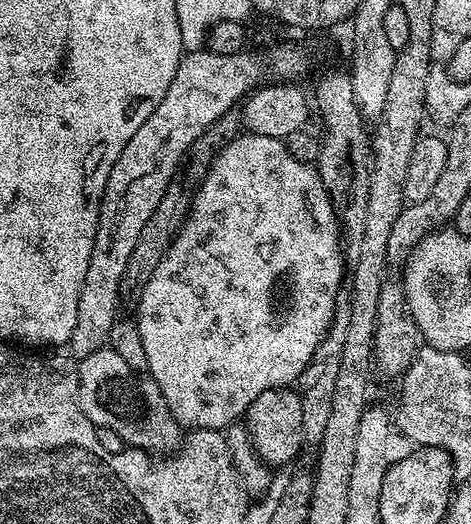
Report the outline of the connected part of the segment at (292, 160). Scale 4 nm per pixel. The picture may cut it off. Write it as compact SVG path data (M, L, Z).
M244 132L216 152L208 174L195 191L197 194L192 202L192 211L187 211L183 226L141 292L138 325L146 350L147 373L162 388L162 396L166 396L166 404L172 415L180 421L181 427L223 431L243 419L262 392L291 387L310 364L314 352L330 328L332 317L336 315L340 281L346 278L341 224L337 221L336 209L317 171L311 165L308 167L302 159L295 158L284 146L287 145L281 139Z

